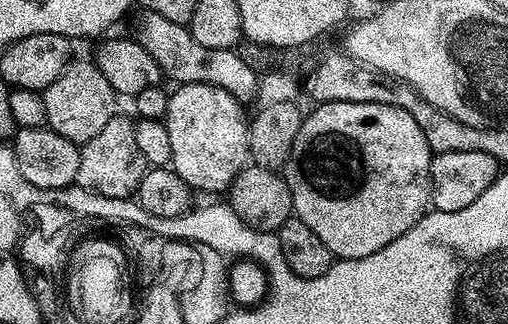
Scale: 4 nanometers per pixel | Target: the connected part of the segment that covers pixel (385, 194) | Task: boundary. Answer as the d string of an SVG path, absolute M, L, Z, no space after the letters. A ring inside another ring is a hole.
M321 103L313 108L309 115L307 112L303 116L298 129L298 137L294 141L294 149L290 153L288 162L282 168L284 180L290 189L295 218L306 221L306 225L310 225L310 229L314 229L314 233L318 233L318 237L324 242L326 249L330 249L330 253L337 260L370 257L374 253L378 253L378 249L390 245L390 241L394 241L394 237L402 237L402 233L406 233L406 229L410 229L410 225L417 223L429 210L432 198L432 186L430 185L432 150L426 137L422 137L422 129L418 129L418 121L414 121L414 117L410 117L410 113L406 113L406 109L377 103Z

